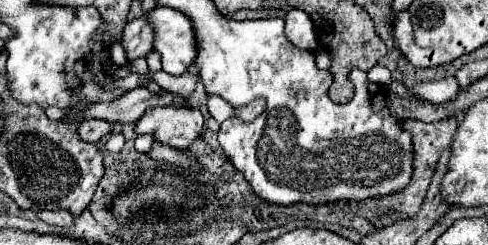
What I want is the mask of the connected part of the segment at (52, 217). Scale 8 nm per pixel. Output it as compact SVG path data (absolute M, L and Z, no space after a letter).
M40 210L40 212L36 212L36 216L48 224L58 224L58 226L70 226L74 220L74 216L70 216L66 210L58 210L58 212Z

